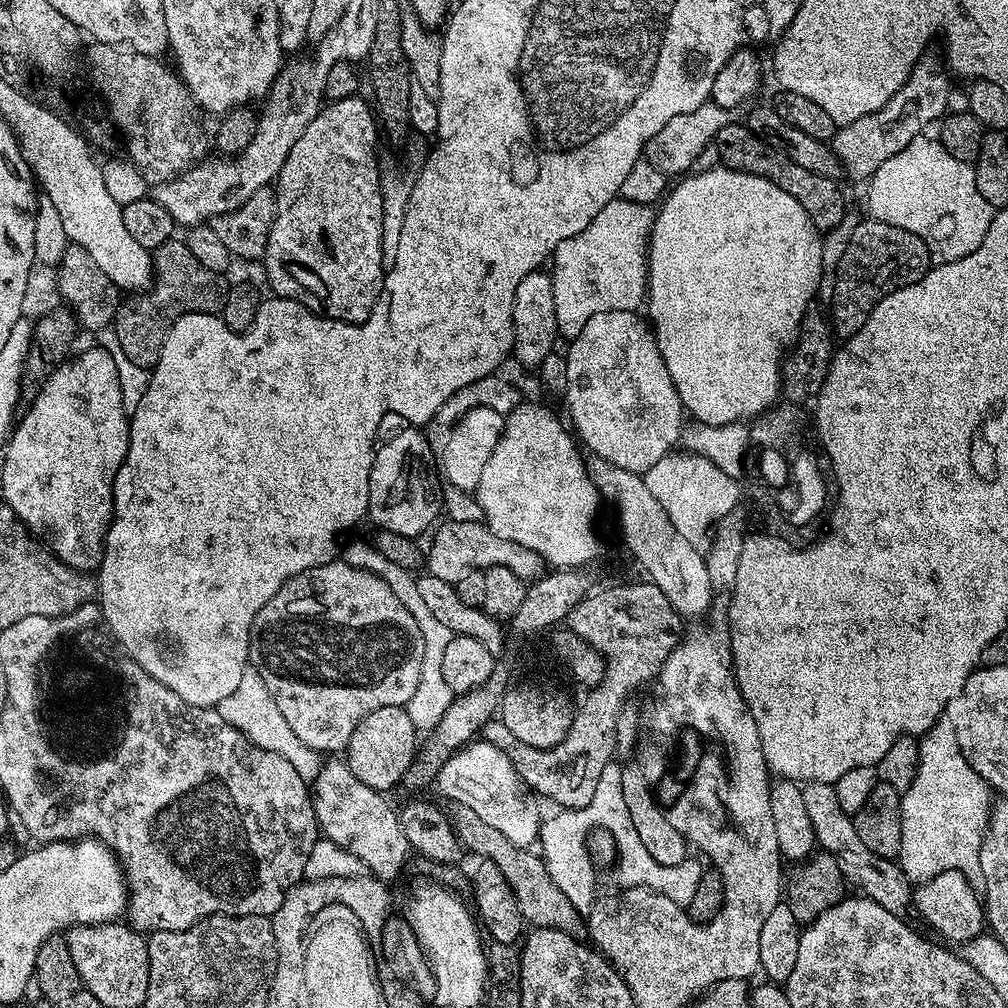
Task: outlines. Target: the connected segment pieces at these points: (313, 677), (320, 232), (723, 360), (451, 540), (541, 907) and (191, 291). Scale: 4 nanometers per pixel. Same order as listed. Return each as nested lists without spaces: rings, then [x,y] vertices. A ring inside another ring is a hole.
[[[340,558],[302,570],[302,574],[294,574],[286,581],[278,594],[258,610],[248,643],[251,667],[266,682],[266,690],[282,710],[286,726],[303,744],[321,754],[343,753],[354,726],[366,714],[374,714],[382,706],[405,707],[414,698],[414,690],[418,690],[423,653],[422,634],[394,590],[372,572],[358,570]]]
[[[357,94],[350,98],[342,98],[325,103],[321,107],[320,113],[302,130],[302,138],[290,146],[290,154],[286,154],[286,162],[282,162],[282,170],[274,181],[274,191],[276,193],[276,217],[274,226],[268,235],[266,250],[262,267],[268,275],[268,284],[273,289],[275,295],[287,300],[297,300],[302,306],[306,306],[312,312],[320,316],[328,316],[331,320],[341,320],[347,324],[361,324],[374,310],[374,306],[380,297],[380,291],[384,285],[386,269],[384,267],[384,255],[382,254],[382,193],[380,193],[380,178],[382,167],[376,161],[376,132],[378,134],[377,115],[374,108],[367,100],[363,100],[363,95]]]
[[[715,166],[705,172],[699,170],[685,175],[676,189],[669,191],[659,205],[660,213],[655,213],[652,221],[652,239],[648,242],[648,282],[646,285],[646,311],[650,327],[656,334],[658,350],[662,354],[662,362],[666,362],[666,370],[670,370],[670,378],[674,378],[674,390],[678,390],[678,398],[682,402],[685,413],[693,421],[701,424],[719,426],[748,422],[767,412],[781,399],[781,365],[786,353],[793,347],[801,324],[809,305],[816,299],[816,291],[820,288],[820,279],[826,275],[822,262],[824,242],[822,234],[810,222],[806,210],[786,190],[778,190],[774,182],[766,182],[766,178],[758,178],[754,174],[738,172],[733,168]]]
[[[445,519],[431,536],[428,548],[426,544],[426,572],[434,578],[455,582],[466,578],[469,570],[506,566],[506,570],[514,570],[520,580],[531,582],[546,572],[544,561],[534,550],[526,550],[526,546],[518,546],[518,542],[498,538],[498,534],[491,532],[483,522],[454,522]]]
[[[456,804],[453,809],[450,819],[456,825],[456,834],[461,845],[469,853],[477,852],[477,857],[492,860],[494,866],[502,870],[506,882],[510,882],[510,890],[514,890],[514,898],[518,898],[518,910],[522,910],[525,925],[532,928],[554,928],[575,937],[585,931],[586,924],[582,914],[572,905],[570,898],[566,898],[566,894],[562,894],[562,890],[554,886],[554,878],[550,878],[543,856],[532,848],[523,848],[510,842],[510,838],[504,837],[499,830],[494,830],[494,826],[486,826],[486,822],[482,822],[482,818],[474,814],[474,810],[461,804]]]
[[[173,238],[162,246],[158,246],[152,252],[153,277],[150,287],[139,294],[132,294],[128,301],[126,299],[116,309],[114,327],[118,334],[118,343],[122,345],[122,351],[138,366],[151,370],[158,362],[162,354],[162,342],[168,333],[168,327],[178,318],[182,318],[191,312],[219,313],[222,308],[222,288],[217,273],[206,270],[198,258],[189,250],[183,239]]]

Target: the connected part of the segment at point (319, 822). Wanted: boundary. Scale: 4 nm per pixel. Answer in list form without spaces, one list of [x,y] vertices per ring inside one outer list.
[[[328,758],[321,763],[320,772],[311,781],[310,795],[316,826],[323,839],[348,848],[350,854],[358,857],[371,875],[392,882],[410,857],[397,809],[392,809],[384,801],[385,797],[366,786],[366,782],[358,782],[347,763],[340,758]]]

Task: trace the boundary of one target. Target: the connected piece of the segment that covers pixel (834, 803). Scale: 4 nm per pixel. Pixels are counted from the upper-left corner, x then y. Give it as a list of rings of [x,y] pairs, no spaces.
[[[808,782],[803,785],[803,794],[807,813],[810,814],[816,843],[825,852],[838,862],[838,870],[842,870],[845,881],[849,885],[857,884],[857,889],[862,890],[863,895],[869,900],[878,902],[886,910],[897,914],[909,911],[914,900],[914,888],[907,876],[900,869],[899,863],[883,860],[878,854],[866,850],[862,838],[858,838],[855,819],[838,802],[838,794],[835,787],[830,784],[817,784]]]

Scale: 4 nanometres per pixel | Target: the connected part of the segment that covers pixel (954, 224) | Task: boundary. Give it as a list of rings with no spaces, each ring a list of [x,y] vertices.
[[[917,138],[906,146],[894,158],[882,162],[876,173],[867,181],[868,187],[868,212],[867,215],[874,220],[881,220],[890,226],[898,226],[902,230],[910,230],[922,242],[926,242],[929,257],[936,264],[958,262],[958,258],[966,258],[978,246],[982,246],[982,238],[986,238],[986,230],[990,230],[990,222],[994,210],[982,194],[978,194],[976,185],[976,169],[973,165],[954,158],[944,147],[939,139],[924,140]]]

